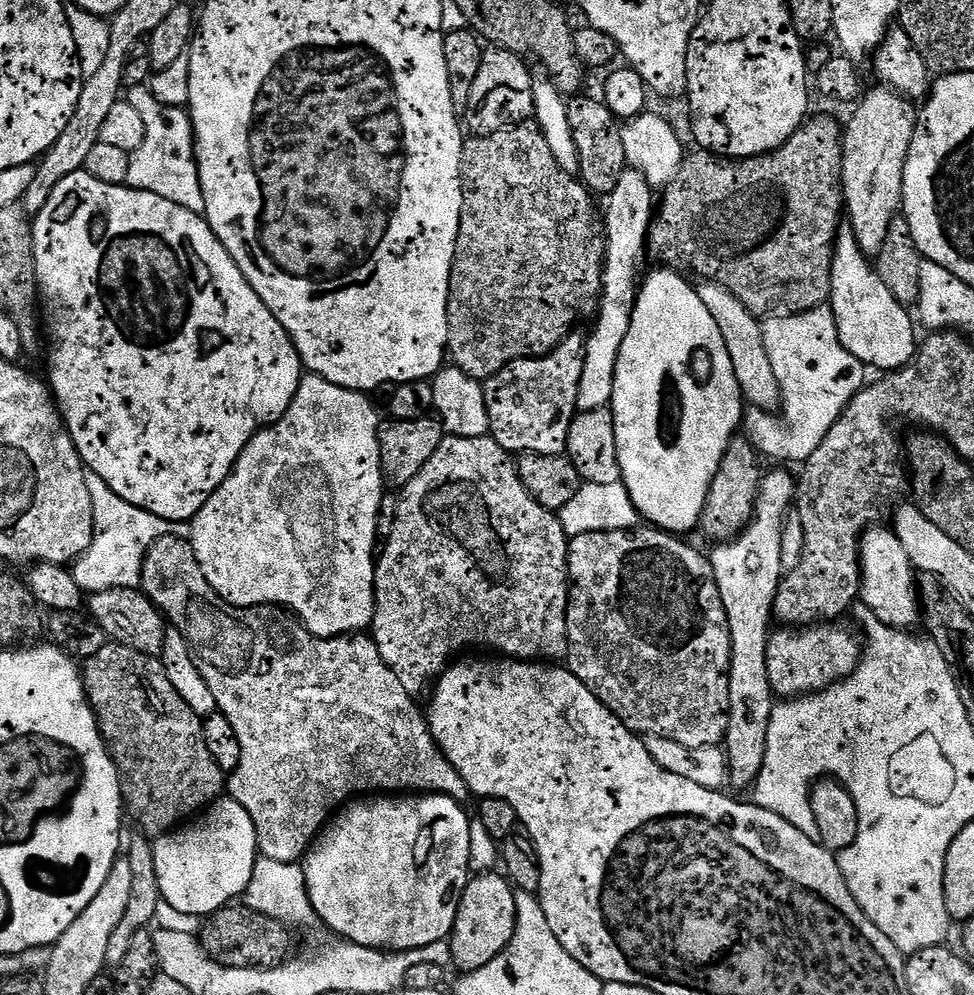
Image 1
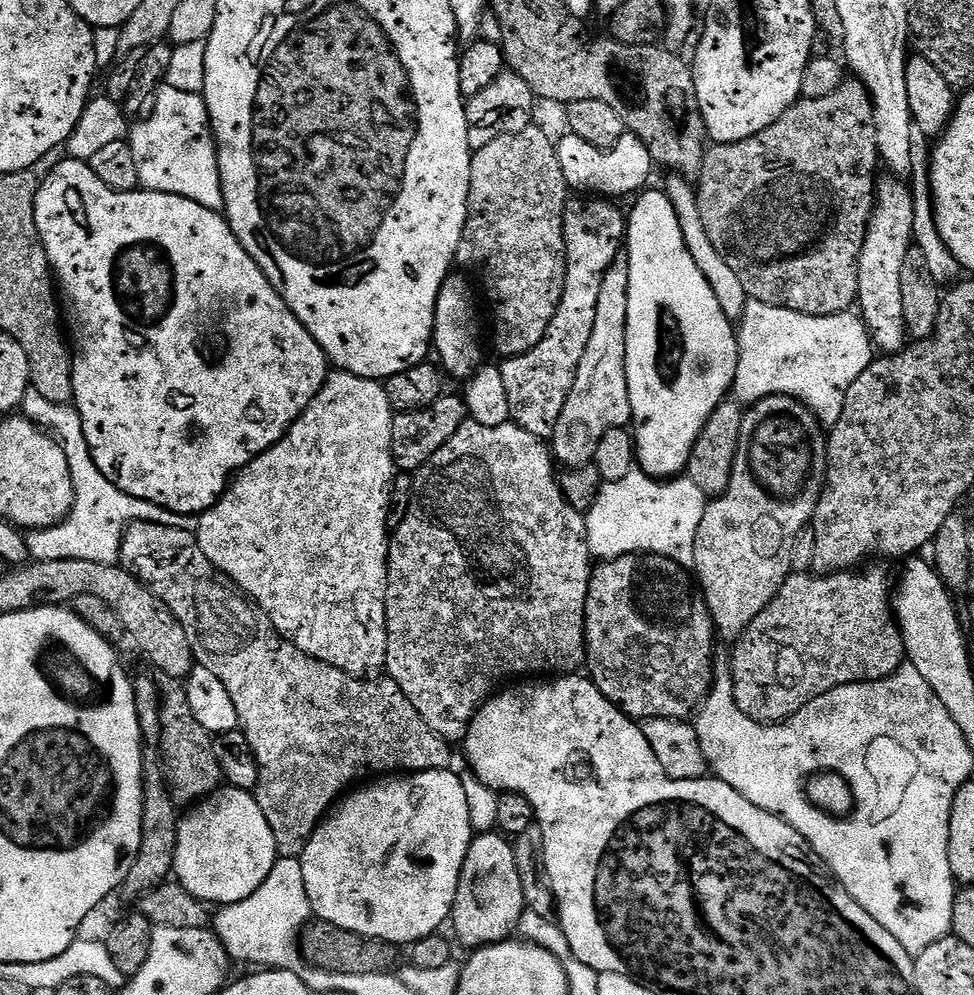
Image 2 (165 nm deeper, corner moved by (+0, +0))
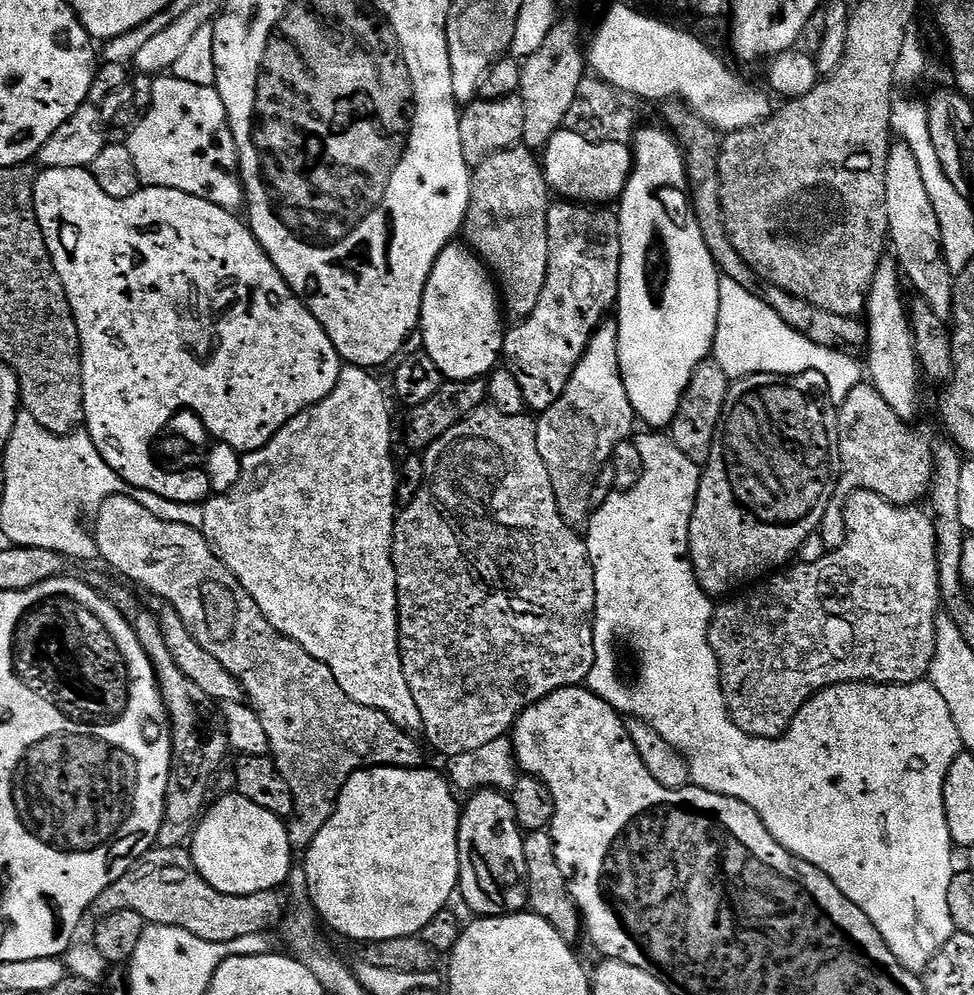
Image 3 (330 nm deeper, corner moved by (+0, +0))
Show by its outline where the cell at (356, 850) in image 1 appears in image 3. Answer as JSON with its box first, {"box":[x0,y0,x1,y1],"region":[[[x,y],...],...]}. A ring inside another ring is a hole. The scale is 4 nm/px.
{"box":[302,766,461,940],"region":[[[429,766],[419,768],[364,768],[353,774],[346,786],[342,786],[340,796],[336,800],[334,814],[330,814],[330,822],[318,830],[314,842],[303,853],[302,867],[308,883],[306,895],[312,899],[311,907],[315,915],[325,925],[329,924],[340,936],[349,936],[352,940],[385,940],[386,938],[402,938],[423,933],[426,922],[449,907],[448,899],[455,897],[460,883],[460,851],[458,850],[458,826],[460,825],[461,805],[456,805],[457,793],[451,783],[443,775],[441,777]]]}

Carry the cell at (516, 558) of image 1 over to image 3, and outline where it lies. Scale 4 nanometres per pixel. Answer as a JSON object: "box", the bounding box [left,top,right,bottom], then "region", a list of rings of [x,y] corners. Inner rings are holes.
{"box":[392,406,596,758],"region":[[[491,406],[475,408],[458,426],[446,430],[438,442],[434,442],[422,453],[424,462],[424,484],[416,496],[407,501],[408,509],[401,511],[396,518],[394,534],[392,535],[392,561],[396,571],[396,589],[398,590],[398,618],[400,619],[400,657],[402,670],[406,674],[406,682],[410,686],[410,694],[414,694],[414,703],[418,706],[418,714],[422,714],[423,731],[428,732],[428,740],[436,752],[441,752],[444,758],[467,754],[472,750],[489,745],[494,739],[502,739],[511,733],[518,718],[530,706],[534,706],[542,698],[554,694],[563,688],[574,688],[583,685],[594,666],[594,626],[596,625],[596,591],[594,590],[594,566],[590,562],[588,545],[585,537],[577,529],[571,528],[558,514],[558,502],[554,498],[554,486],[550,482],[550,470],[546,470],[546,462],[542,462],[542,454],[538,454],[538,438],[536,437],[536,420],[531,415],[511,416],[502,414],[502,410]]]}

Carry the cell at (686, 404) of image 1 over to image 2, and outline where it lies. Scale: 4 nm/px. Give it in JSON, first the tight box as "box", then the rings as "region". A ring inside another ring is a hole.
{"box":[626,191,740,478],"region":[[[641,191],[635,197],[636,205],[633,206],[632,212],[630,208],[626,216],[626,259],[630,270],[630,310],[626,314],[626,378],[630,390],[631,427],[634,429],[639,471],[657,478],[676,478],[687,469],[688,459],[694,450],[694,442],[698,442],[710,414],[718,410],[722,401],[729,399],[738,370],[740,341],[733,321],[728,320],[726,314],[722,314],[722,306],[718,306],[718,298],[714,298],[714,290],[710,290],[710,282],[706,282],[702,270],[698,270],[698,262],[694,262],[690,250],[686,250],[686,238],[682,238],[682,226],[678,226],[678,214],[674,214],[674,206],[670,202],[667,191],[648,191]]]}

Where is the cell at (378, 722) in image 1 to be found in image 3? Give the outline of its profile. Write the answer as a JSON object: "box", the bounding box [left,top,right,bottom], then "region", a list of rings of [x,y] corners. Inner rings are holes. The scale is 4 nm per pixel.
{"box":[94,495,425,850],"region":[[[128,495],[111,496],[110,499],[100,505],[95,516],[94,539],[99,559],[101,561],[104,559],[109,564],[107,567],[113,573],[123,577],[125,581],[131,582],[133,585],[135,585],[134,583],[141,584],[146,591],[161,596],[159,598],[161,601],[172,604],[174,610],[178,610],[182,622],[186,622],[186,630],[190,630],[190,634],[198,642],[198,646],[202,646],[202,650],[208,651],[213,658],[218,658],[218,662],[222,662],[222,666],[226,666],[226,670],[230,670],[230,674],[234,674],[234,678],[238,678],[238,682],[244,688],[247,703],[258,714],[258,718],[262,722],[262,730],[266,730],[269,753],[272,759],[276,761],[282,778],[286,778],[287,784],[290,785],[290,794],[294,794],[296,810],[286,824],[290,846],[293,850],[307,850],[310,842],[314,842],[318,830],[322,830],[322,826],[326,826],[326,822],[330,822],[330,814],[334,814],[336,800],[340,796],[342,786],[346,786],[348,779],[356,772],[361,772],[364,768],[419,768],[425,763],[424,752],[420,749],[420,744],[416,741],[417,737],[413,733],[398,727],[386,714],[382,714],[370,706],[362,706],[358,702],[354,702],[354,698],[350,698],[346,694],[346,690],[342,690],[342,686],[338,686],[338,678],[334,678],[330,666],[318,662],[318,658],[310,658],[310,654],[306,654],[306,650],[302,650],[302,646],[298,646],[298,642],[286,638],[281,632],[274,630],[274,626],[270,626],[270,622],[262,614],[262,610],[258,610],[258,602],[254,602],[254,598],[250,598],[250,594],[246,594],[242,582],[238,582],[238,578],[234,578],[234,574],[230,574],[228,567],[216,557],[201,529],[191,528],[185,524],[166,522],[162,518],[150,514],[150,510],[146,510],[146,506],[138,506],[138,502],[134,502],[134,498],[130,498]]]}

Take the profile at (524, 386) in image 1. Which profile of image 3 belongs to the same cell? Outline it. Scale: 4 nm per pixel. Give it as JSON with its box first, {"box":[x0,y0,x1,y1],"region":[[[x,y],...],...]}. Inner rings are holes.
{"box":[502,203,620,414],"region":[[[558,203],[548,205],[546,286],[542,286],[538,306],[531,314],[523,317],[517,328],[505,331],[502,353],[503,363],[522,386],[525,405],[536,414],[562,398],[596,327],[604,323],[620,299],[619,215],[608,206]]]}

